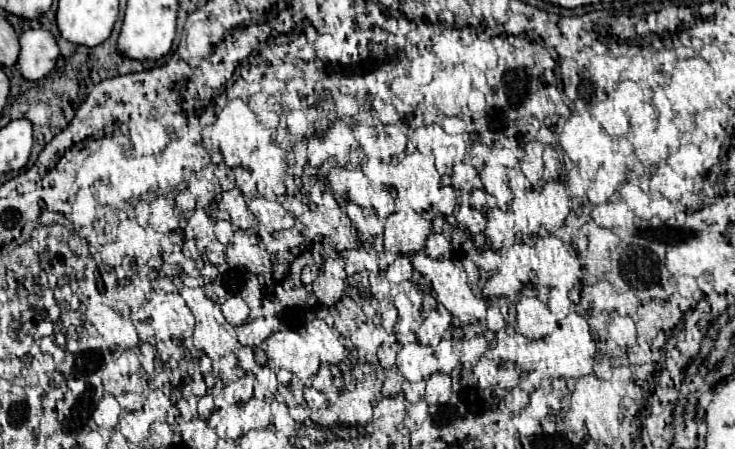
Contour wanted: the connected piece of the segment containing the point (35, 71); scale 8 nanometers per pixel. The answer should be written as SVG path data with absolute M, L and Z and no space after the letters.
M26 29L20 35L20 45L22 45L22 49L20 49L16 65L24 79L38 81L56 67L60 49L50 31Z

